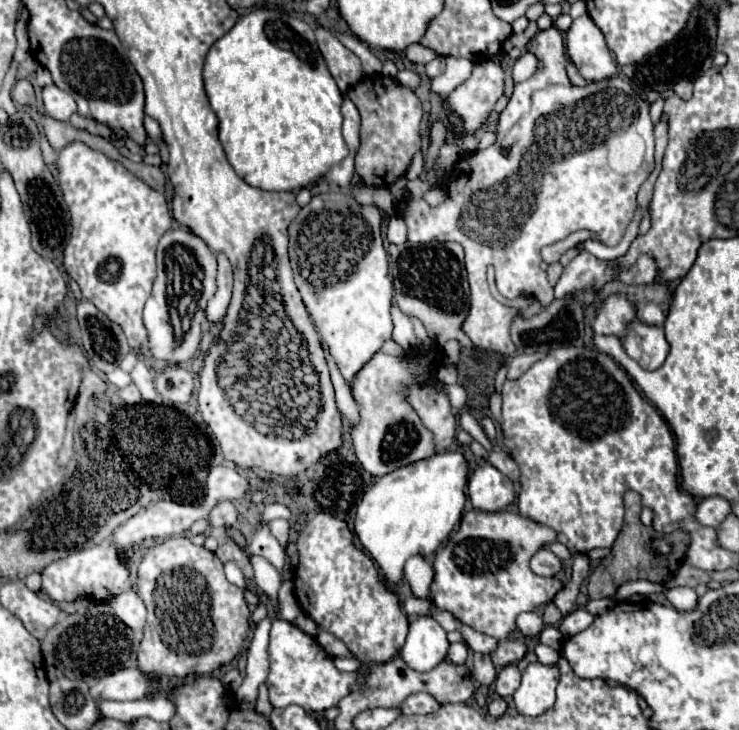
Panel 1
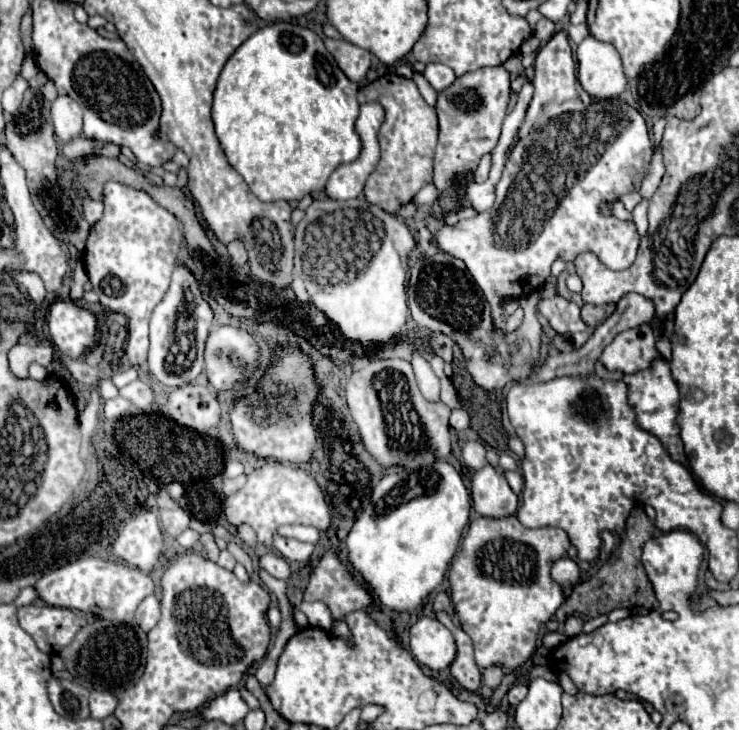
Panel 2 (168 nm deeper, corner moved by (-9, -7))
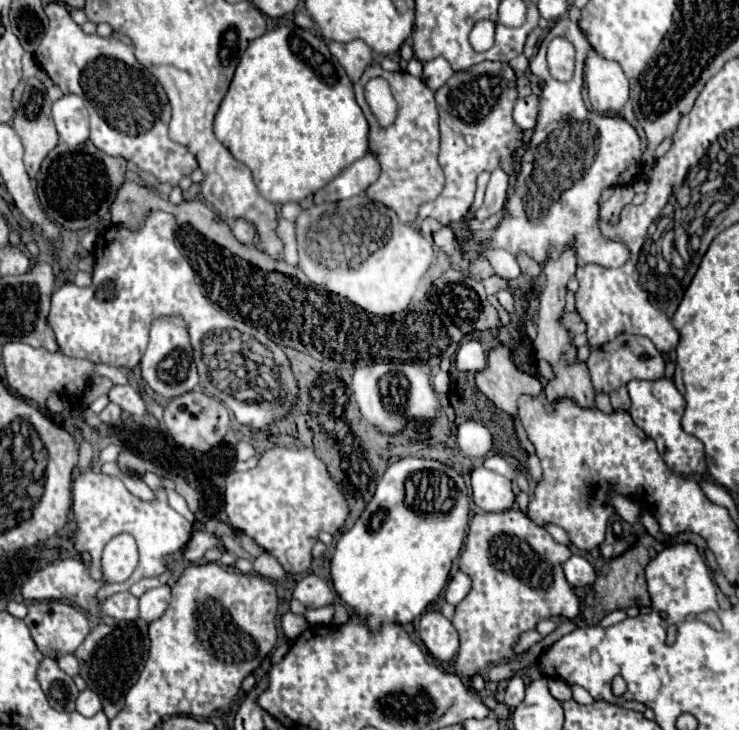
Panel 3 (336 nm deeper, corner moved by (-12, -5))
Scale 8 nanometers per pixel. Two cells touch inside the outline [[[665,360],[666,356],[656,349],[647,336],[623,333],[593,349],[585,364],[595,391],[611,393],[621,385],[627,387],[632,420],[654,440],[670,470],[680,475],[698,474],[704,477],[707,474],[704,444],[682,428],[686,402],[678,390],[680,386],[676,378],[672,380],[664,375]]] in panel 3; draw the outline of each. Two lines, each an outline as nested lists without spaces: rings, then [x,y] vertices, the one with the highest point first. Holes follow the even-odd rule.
[[[623,333],[613,340],[593,349],[585,364],[588,367],[595,391],[611,393],[611,390],[636,380],[657,380],[665,375],[666,356],[656,349],[647,336]]]
[[[664,376],[657,380],[636,380],[630,381],[626,385],[629,394],[629,414],[632,416],[632,420],[639,426],[641,430],[644,430],[645,434],[654,440],[660,456],[666,462],[666,465],[670,470],[673,470],[677,474],[698,474],[702,477],[707,474],[707,464],[705,461],[704,444],[701,440],[698,440],[696,436],[687,434],[682,428],[681,419],[683,418],[685,411],[685,398],[679,392],[680,387],[676,378],[671,379]]]

